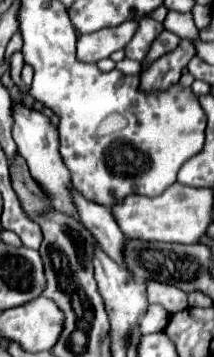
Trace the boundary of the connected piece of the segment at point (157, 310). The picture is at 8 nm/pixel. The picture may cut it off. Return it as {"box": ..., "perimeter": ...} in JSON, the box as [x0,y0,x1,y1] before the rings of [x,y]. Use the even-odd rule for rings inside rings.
{"box":[140,304,170,335],"perimeter":[[[150,304],[146,316],[140,324],[142,335],[164,331],[169,316],[170,313],[159,304]]]}

